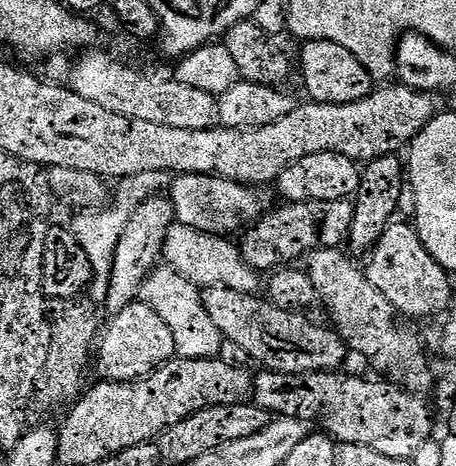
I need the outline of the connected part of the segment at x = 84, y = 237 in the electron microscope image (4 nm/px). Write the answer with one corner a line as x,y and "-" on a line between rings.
140,172
140,176
128,176
117,183
118,191
113,191
112,201
105,208
99,208
89,212
75,213
75,218
68,222
68,229
80,240
80,248
84,248
84,253
88,255
90,265
90,285
88,287
88,297
95,304
105,303
110,287
110,277
112,276
112,260
116,256
116,244
120,244
120,236
124,232
124,224
128,224
128,216
144,200
155,197
161,188
169,187
172,175
168,172

